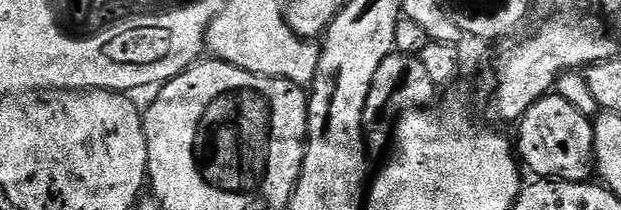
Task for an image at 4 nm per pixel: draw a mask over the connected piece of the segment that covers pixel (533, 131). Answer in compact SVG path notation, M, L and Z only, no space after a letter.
M551 93L537 99L524 112L516 130L517 158L527 172L535 171L538 179L584 183L595 174L593 122L584 117L584 113L576 113L576 109L572 109L572 105L568 105L568 101L561 99L558 94Z

